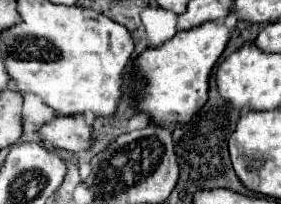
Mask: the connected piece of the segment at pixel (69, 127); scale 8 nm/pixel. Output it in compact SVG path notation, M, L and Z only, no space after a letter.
M66 115L54 117L40 129L42 141L54 145L56 149L68 151L86 151L94 145L92 125L84 121L82 115Z

